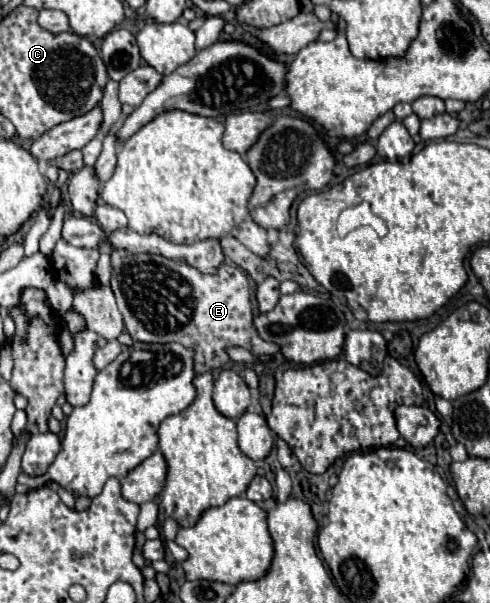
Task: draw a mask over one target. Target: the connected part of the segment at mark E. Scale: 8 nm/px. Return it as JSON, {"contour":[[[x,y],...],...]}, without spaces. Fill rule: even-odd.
{"contour":[[[118,248],[112,250],[110,260],[110,288],[116,296],[126,332],[138,342],[180,342],[186,348],[196,350],[196,374],[220,370],[230,362],[226,352],[230,346],[242,346],[252,354],[280,352],[278,344],[262,340],[254,328],[250,282],[242,268],[226,262],[220,266],[216,276],[204,276],[202,272],[196,272],[196,268],[188,268],[188,264],[168,260],[164,256],[134,256],[128,250]]]}

